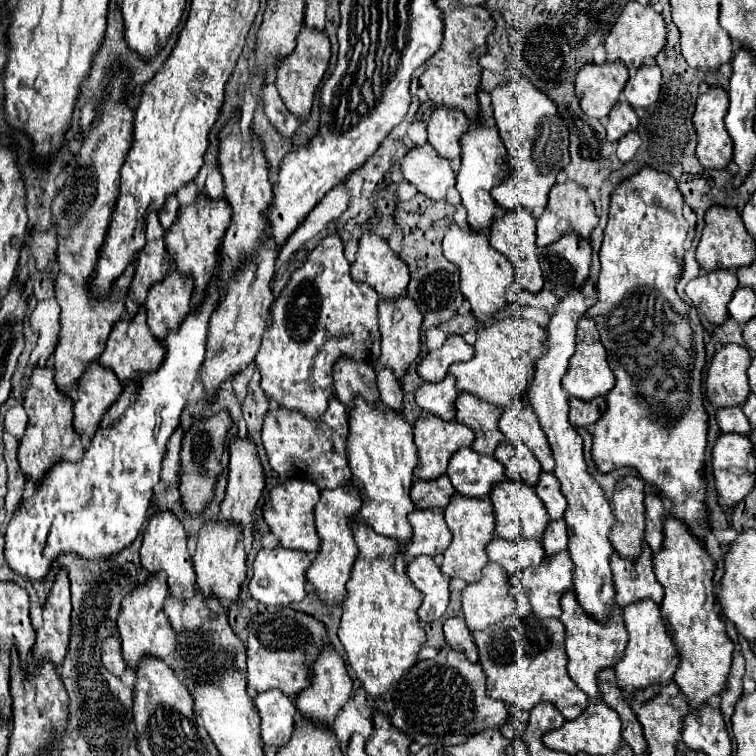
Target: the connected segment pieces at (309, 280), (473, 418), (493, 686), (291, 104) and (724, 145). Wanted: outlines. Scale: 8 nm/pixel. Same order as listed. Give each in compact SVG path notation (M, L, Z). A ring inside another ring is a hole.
M327 236L309 254L307 262L291 276L287 288L271 306L271 324L263 334L261 348L255 356L255 364L261 372L261 390L279 408L297 410L307 420L317 422L327 410L333 398L333 366L341 358L353 362L373 364L381 354L381 332L379 332L379 296L373 288L357 284L349 276L349 264L343 256L343 242L339 236Z
M461 392L457 398L457 422L475 432L475 442L471 450L477 454L493 456L497 446L505 442L503 432L499 430L499 418L503 412L489 404L481 404L475 396Z
M531 616L529 620L515 622L513 626L507 626L507 622L501 622L501 624L493 624L493 628L487 628L485 632L473 634L473 638L479 648L479 662L487 674L487 692L493 700L501 700L523 710L531 710L541 702L551 702L553 706L559 708L565 720L575 720L587 708L589 704L587 696L577 688L577 684L567 674L565 626L561 624L561 620L539 620Z
M303 26L297 36L295 50L277 68L275 86L279 90L279 96L283 98L287 110L293 116L297 116L299 120L307 120L311 116L315 90L321 84L321 80L329 68L329 58L331 58L331 46L329 46L329 38L325 36L325 32L317 32L317 30Z
M709 88L697 98L693 124L697 130L697 158L705 168L727 168L733 160L733 140L725 128L729 96L721 88Z

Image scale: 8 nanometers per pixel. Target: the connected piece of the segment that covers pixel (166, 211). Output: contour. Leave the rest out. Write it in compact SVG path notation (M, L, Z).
M169 196L165 208L163 208L161 214L159 214L159 222L161 222L161 226L163 226L165 230L169 230L171 224L175 224L175 220L177 220L177 212L179 212L177 198L175 198L175 196Z

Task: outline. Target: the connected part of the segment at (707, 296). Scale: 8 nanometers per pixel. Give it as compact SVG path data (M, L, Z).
M713 270L693 278L685 292L693 306L697 306L711 324L723 324L729 316L727 304L733 298L737 286L739 280L733 270Z

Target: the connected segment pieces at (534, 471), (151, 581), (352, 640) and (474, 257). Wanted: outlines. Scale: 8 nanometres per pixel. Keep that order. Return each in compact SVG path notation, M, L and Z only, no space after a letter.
M517 444L513 448L513 458L509 460L505 472L513 480L521 480L525 484L537 484L541 476L541 464L525 444Z
M157 572L155 576L145 580L145 586L135 588L129 594L129 598L125 598L121 604L123 608L121 608L121 614L117 618L117 628L119 628L119 636L121 636L121 644L123 644L123 660L125 660L127 668L131 668L133 672L137 672L139 662L145 656L165 660L175 648L173 628L163 612L163 602L167 596L169 596L169 592L167 592L165 574Z
M363 520L355 522L353 534L359 556L347 582L339 640L345 646L347 662L367 696L381 698L411 666L415 666L417 654L425 644L425 630L417 616L421 596L417 596L417 590L405 572L405 560L403 554L397 552L395 540L373 532Z
M451 224L451 228L447 230L443 238L443 254L449 262L459 266L461 292L469 300L473 316L477 318L479 324L487 324L489 320L495 318L497 312L509 306L507 288L511 286L513 274L515 274L509 260L501 252L491 248L487 238L489 238L487 232L473 232L469 228L459 228L457 224Z

